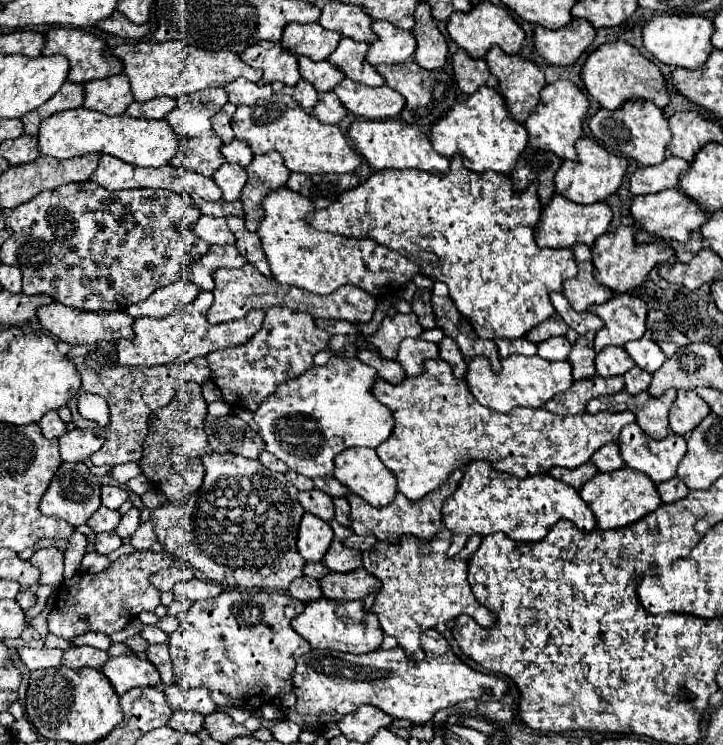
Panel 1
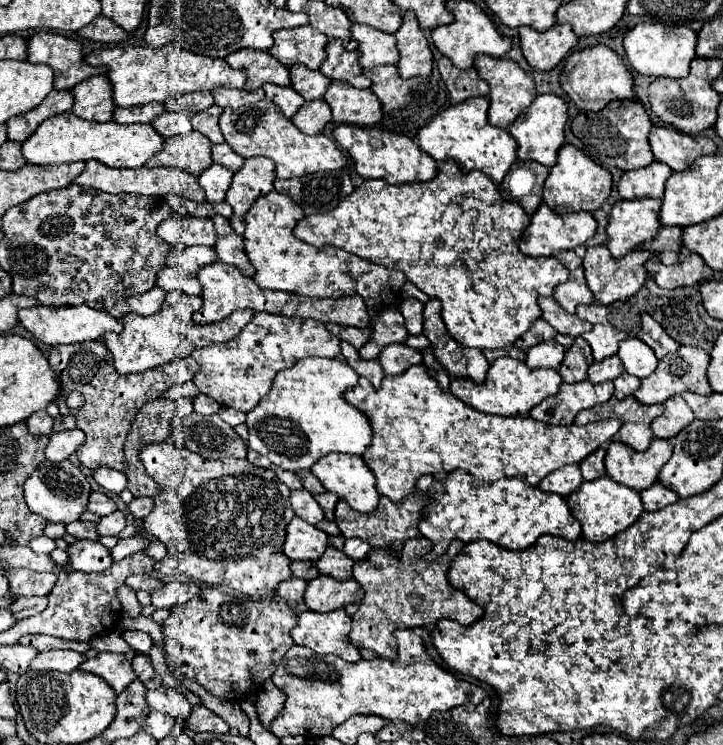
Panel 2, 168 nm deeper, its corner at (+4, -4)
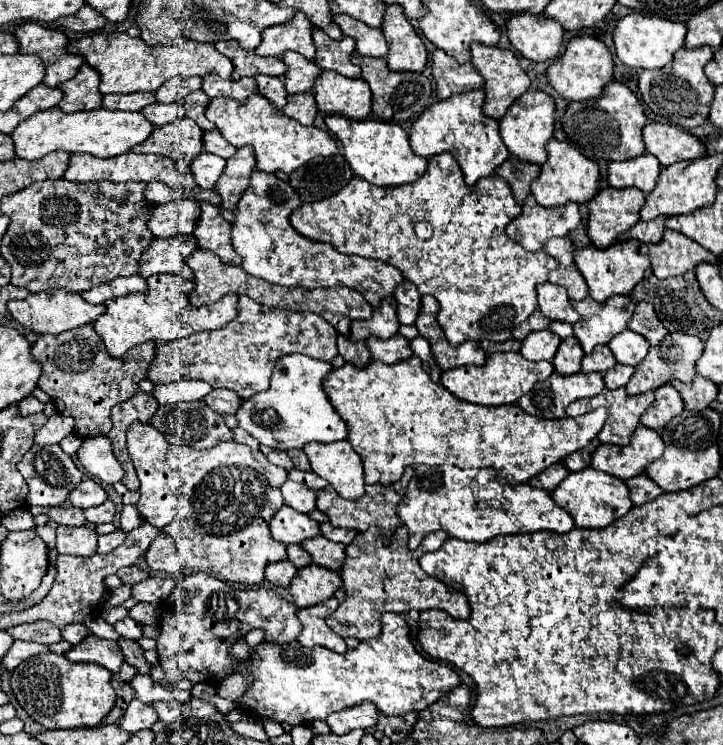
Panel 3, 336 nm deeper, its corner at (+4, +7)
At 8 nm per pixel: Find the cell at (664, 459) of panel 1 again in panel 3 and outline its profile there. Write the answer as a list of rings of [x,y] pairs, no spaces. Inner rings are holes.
[[[638,426],[638,432],[632,434],[628,446],[618,448],[610,444],[600,444],[592,454],[590,466],[620,480],[628,480],[642,474],[646,470],[646,464],[658,460],[662,452],[664,444],[660,434],[652,428]]]

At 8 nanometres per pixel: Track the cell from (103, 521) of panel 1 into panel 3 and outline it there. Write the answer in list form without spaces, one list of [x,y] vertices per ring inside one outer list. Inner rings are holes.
[[[54,506],[48,510],[46,514],[50,520],[54,520],[56,524],[64,524],[64,526],[84,526],[86,518],[82,516],[82,508],[62,508],[62,506]]]

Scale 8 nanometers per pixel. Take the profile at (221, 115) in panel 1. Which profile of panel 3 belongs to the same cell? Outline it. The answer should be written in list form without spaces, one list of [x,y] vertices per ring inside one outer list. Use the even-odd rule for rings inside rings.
[[[198,90],[198,92],[190,92],[190,94],[184,98],[186,116],[192,118],[192,120],[200,126],[200,130],[212,130],[212,128],[214,128],[214,124],[204,116],[204,112],[206,112],[206,104],[208,104],[208,102],[210,102],[210,98],[208,98],[202,90]]]

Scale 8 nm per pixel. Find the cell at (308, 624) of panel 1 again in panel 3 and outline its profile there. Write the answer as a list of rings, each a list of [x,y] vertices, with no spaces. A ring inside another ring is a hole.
[[[328,598],[320,604],[298,610],[298,620],[302,624],[302,632],[298,636],[298,642],[308,648],[324,646],[324,648],[330,648],[338,654],[346,652],[344,640],[336,632],[330,632],[330,628],[326,628],[326,622],[324,622],[324,616],[328,616],[336,608],[338,608],[336,598]]]

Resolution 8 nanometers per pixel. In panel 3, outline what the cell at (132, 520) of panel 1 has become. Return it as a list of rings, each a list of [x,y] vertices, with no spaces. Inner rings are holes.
[[[106,500],[106,502],[100,504],[100,506],[86,508],[86,510],[84,510],[84,516],[86,516],[86,520],[92,522],[92,524],[112,522],[112,516],[114,516],[114,502],[112,502],[112,500]]]

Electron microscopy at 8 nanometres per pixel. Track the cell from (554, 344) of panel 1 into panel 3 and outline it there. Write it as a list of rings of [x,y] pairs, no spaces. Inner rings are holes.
[[[540,330],[540,332],[530,332],[524,342],[520,354],[526,360],[552,360],[556,350],[560,346],[560,336],[552,334],[550,330]]]

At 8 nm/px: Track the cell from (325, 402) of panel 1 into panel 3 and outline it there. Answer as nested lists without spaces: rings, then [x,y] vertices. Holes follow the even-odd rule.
[[[282,356],[274,366],[270,388],[242,400],[236,410],[238,426],[254,436],[260,444],[266,444],[274,450],[292,450],[304,448],[308,442],[336,442],[346,440],[348,428],[336,408],[330,404],[322,390],[322,378],[332,370],[328,362],[310,360],[306,356]]]

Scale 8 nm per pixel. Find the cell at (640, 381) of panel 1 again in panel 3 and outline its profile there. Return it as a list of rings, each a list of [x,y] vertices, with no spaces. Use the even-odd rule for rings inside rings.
[[[616,364],[614,368],[610,368],[606,374],[604,374],[604,382],[606,382],[606,388],[614,390],[614,388],[622,388],[630,376],[632,376],[634,368],[630,366],[622,366],[622,364]]]

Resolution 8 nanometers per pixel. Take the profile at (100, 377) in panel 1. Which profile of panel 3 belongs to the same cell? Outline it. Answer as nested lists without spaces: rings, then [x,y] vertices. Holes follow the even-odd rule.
[[[92,324],[62,332],[58,336],[40,336],[40,340],[32,346],[32,358],[42,364],[38,388],[52,398],[62,416],[74,418],[76,436],[92,438],[106,434],[106,430],[110,430],[110,410],[114,404],[134,396],[138,382],[146,378],[154,358],[154,348],[154,342],[144,342],[130,348],[120,358],[110,358]]]

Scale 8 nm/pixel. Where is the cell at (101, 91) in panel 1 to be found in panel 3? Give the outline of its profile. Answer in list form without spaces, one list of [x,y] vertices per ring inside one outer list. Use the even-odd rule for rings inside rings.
[[[82,64],[78,68],[78,74],[68,80],[62,82],[58,88],[64,92],[62,102],[58,104],[60,110],[72,114],[72,112],[80,112],[80,110],[96,110],[102,106],[102,94],[98,92],[98,84],[100,84],[100,76],[94,68],[90,68],[88,64]]]

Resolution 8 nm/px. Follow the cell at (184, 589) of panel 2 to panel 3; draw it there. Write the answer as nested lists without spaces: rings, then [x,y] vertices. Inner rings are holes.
[[[150,576],[144,582],[132,586],[132,598],[136,598],[136,602],[156,604],[156,602],[162,602],[162,598],[170,596],[170,592],[174,590],[174,584],[176,584],[176,578],[162,580],[160,576]]]

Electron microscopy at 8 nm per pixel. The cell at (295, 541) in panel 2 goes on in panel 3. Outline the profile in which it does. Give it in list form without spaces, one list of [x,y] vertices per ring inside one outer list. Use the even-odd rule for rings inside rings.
[[[282,506],[270,520],[270,532],[284,544],[300,544],[306,538],[318,536],[320,526],[308,514],[300,514],[290,506]]]

